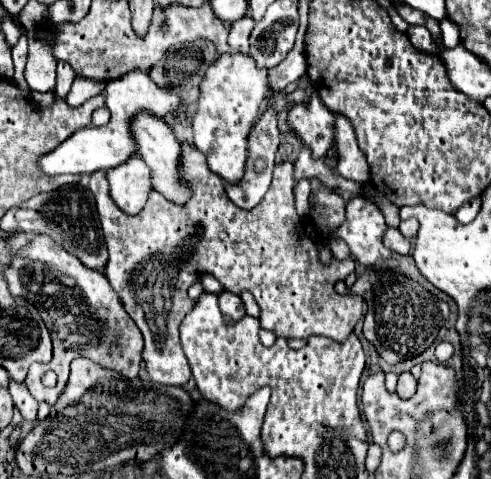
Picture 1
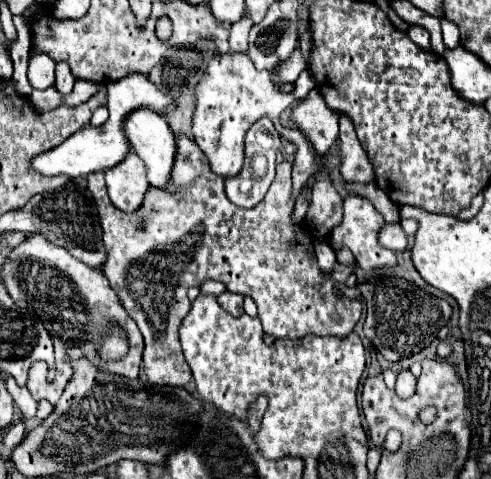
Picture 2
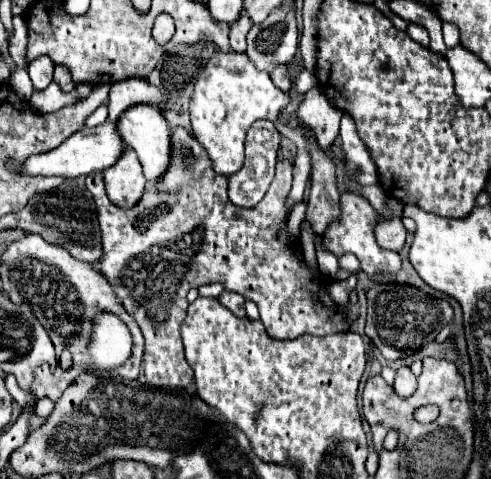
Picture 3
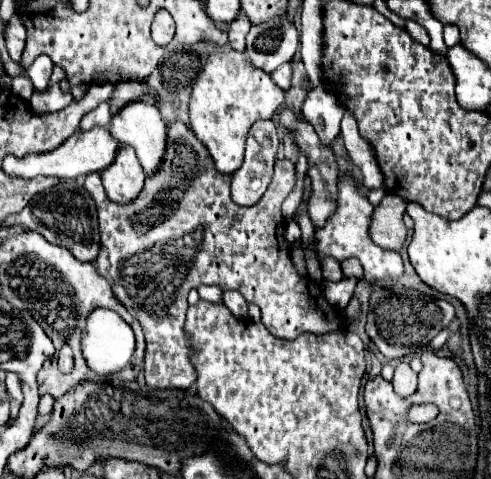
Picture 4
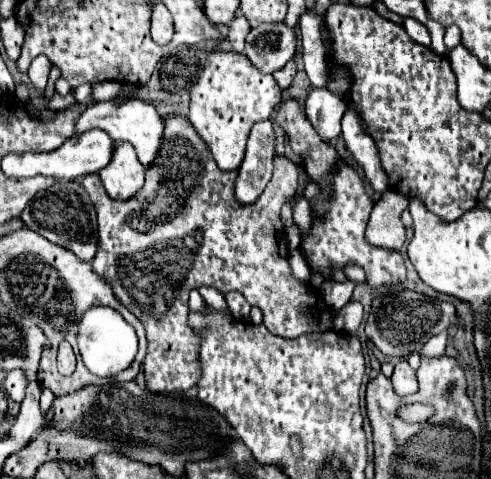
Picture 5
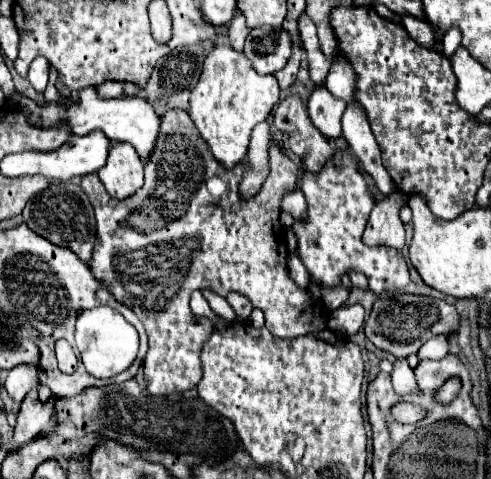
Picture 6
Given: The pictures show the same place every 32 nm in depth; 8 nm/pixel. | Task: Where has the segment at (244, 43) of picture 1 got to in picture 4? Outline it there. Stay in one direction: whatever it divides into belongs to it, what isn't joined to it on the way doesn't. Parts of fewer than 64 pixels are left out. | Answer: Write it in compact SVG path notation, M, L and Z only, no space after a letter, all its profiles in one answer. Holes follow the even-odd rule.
M240 14L240 16L230 24L230 32L228 32L228 36L230 36L230 46L232 46L234 50L244 52L244 48L246 48L244 38L246 38L250 26L252 26L252 24L250 24L248 16L244 16L244 14Z

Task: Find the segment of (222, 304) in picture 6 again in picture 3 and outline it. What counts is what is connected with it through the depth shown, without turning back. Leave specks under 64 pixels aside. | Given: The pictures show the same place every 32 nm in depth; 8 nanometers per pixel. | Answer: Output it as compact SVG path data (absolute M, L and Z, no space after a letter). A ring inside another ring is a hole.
M214 282L214 284L204 284L198 288L198 292L202 296L208 296L208 298L218 298L222 292L224 292L224 286L220 282Z

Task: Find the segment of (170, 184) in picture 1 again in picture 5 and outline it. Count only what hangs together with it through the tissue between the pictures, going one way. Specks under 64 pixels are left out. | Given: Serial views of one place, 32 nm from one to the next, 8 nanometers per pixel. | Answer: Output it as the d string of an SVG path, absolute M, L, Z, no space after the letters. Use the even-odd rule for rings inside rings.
M140 98L122 100L120 104L112 100L112 102L96 102L96 104L88 106L84 110L84 114L78 118L76 132L88 132L92 128L102 128L116 142L132 144L136 148L138 160L142 162L144 168L150 168L154 164L154 160L158 158L158 152L162 146L162 136L164 136L164 120L158 116L158 112L152 104L148 104Z

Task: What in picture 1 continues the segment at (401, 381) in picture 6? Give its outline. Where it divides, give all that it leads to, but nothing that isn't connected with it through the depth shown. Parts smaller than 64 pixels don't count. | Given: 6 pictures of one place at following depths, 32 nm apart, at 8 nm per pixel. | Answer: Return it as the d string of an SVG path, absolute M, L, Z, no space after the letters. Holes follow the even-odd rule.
M404 372L400 374L398 378L398 388L396 388L396 394L404 400L408 400L412 394L416 392L416 378L410 374L410 372Z

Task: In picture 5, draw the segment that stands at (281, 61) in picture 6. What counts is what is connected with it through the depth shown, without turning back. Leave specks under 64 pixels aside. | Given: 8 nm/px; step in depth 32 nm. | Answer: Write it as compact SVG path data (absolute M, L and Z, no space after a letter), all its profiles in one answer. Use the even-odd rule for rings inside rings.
M286 22L260 24L246 36L246 56L264 74L280 70L296 52L296 32Z

